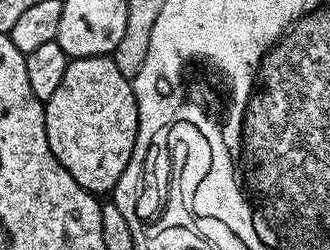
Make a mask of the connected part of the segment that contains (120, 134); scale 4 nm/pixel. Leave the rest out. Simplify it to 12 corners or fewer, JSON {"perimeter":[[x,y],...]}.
{"perimeter":[[112,57],[72,59],[47,144],[83,189],[131,160],[137,101]]}

